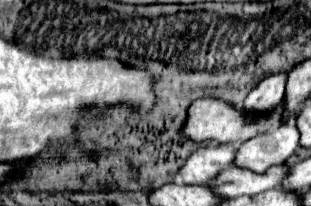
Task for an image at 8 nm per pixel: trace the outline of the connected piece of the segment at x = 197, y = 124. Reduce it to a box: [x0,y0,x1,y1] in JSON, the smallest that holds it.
[180,98,284,144]

